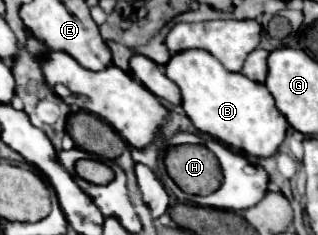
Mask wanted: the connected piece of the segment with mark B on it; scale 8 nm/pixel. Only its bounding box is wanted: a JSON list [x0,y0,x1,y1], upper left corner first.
[165,49,289,157]

